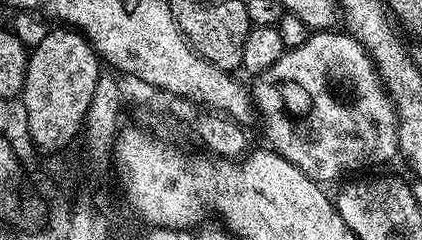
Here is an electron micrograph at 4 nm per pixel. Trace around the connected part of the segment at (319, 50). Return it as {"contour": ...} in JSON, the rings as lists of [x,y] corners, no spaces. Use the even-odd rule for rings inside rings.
{"contour":[[[345,30],[311,31],[303,44],[288,48],[280,62],[268,66],[253,84],[252,99],[260,120],[262,116],[265,143],[323,186],[329,185],[329,180],[338,182],[347,174],[361,173],[362,164],[378,159],[390,160],[399,155],[398,112],[394,101],[383,88],[373,58],[362,43]]]}

